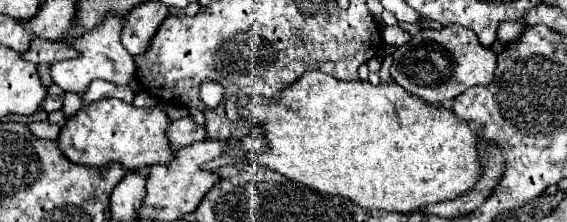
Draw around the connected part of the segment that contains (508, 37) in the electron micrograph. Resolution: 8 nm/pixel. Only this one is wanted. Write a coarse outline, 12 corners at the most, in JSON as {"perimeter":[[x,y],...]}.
{"perimeter":[[504,23],[498,31],[502,43],[510,43],[520,37],[524,23],[520,27],[512,27],[512,23]]}

